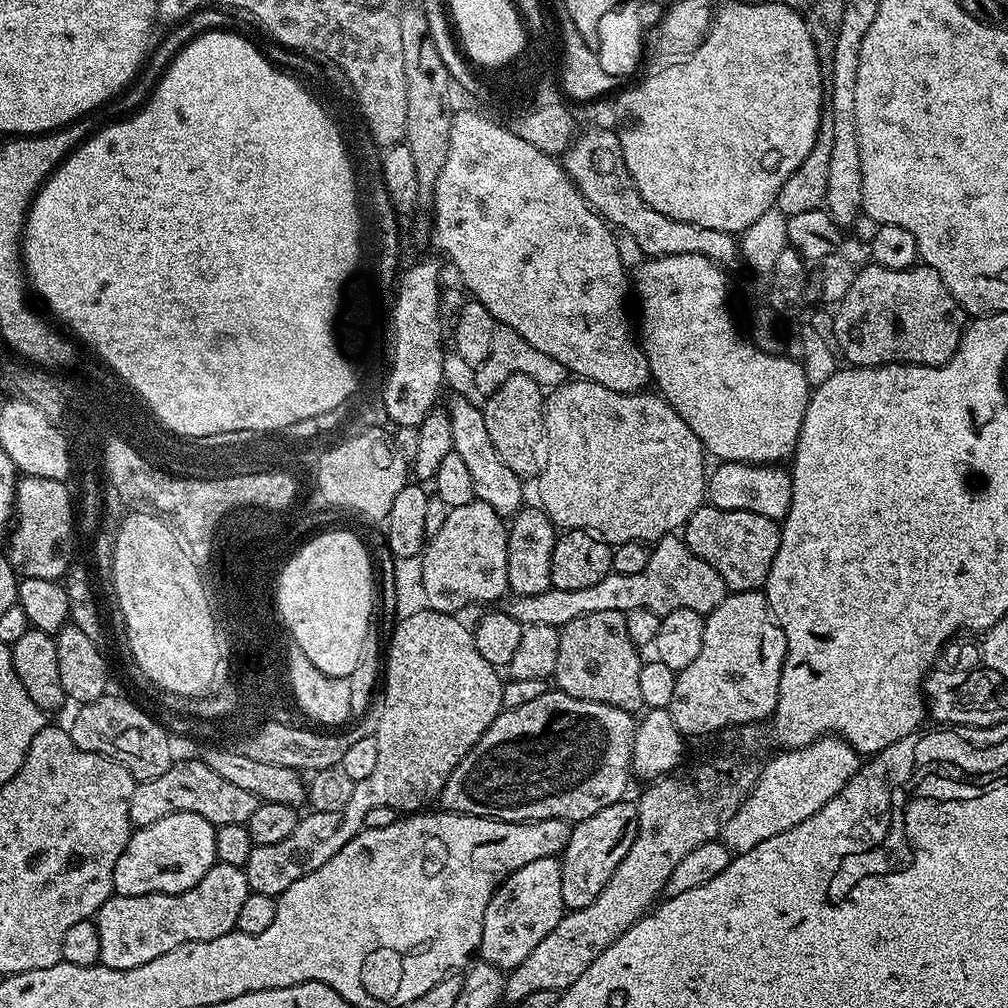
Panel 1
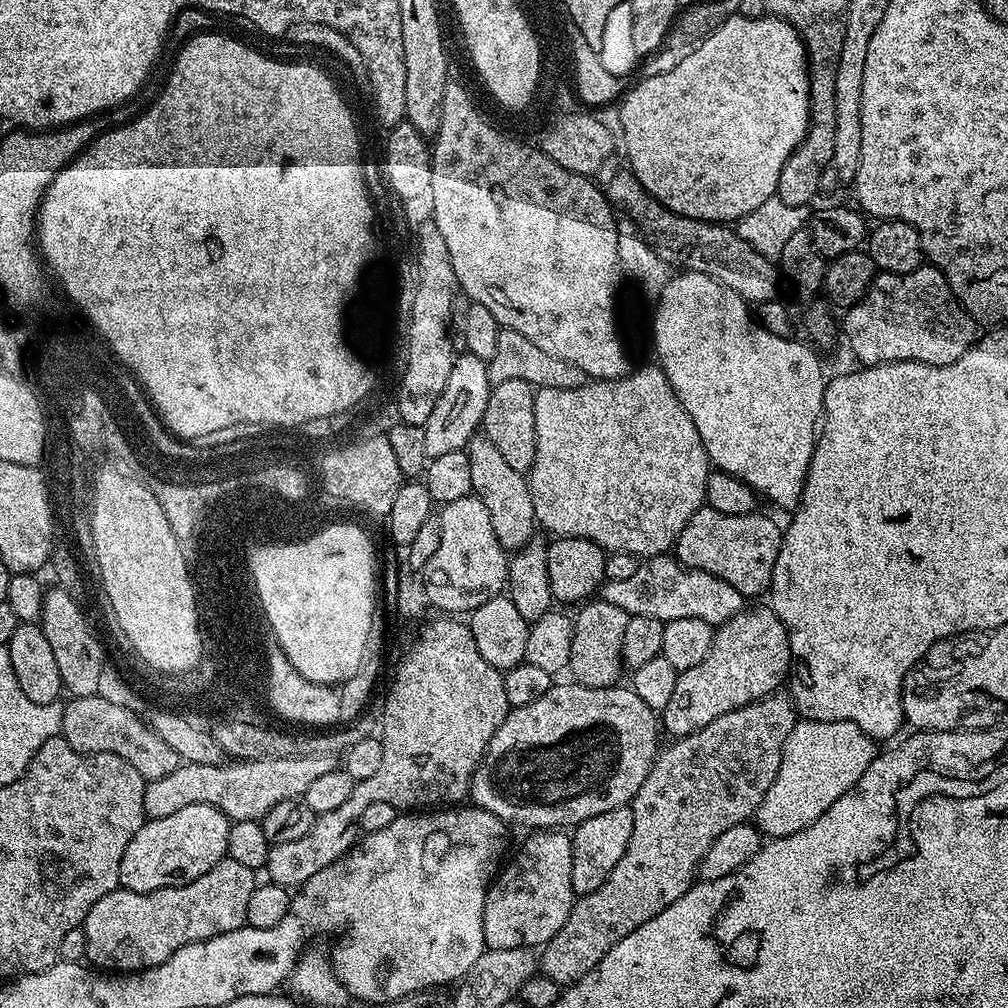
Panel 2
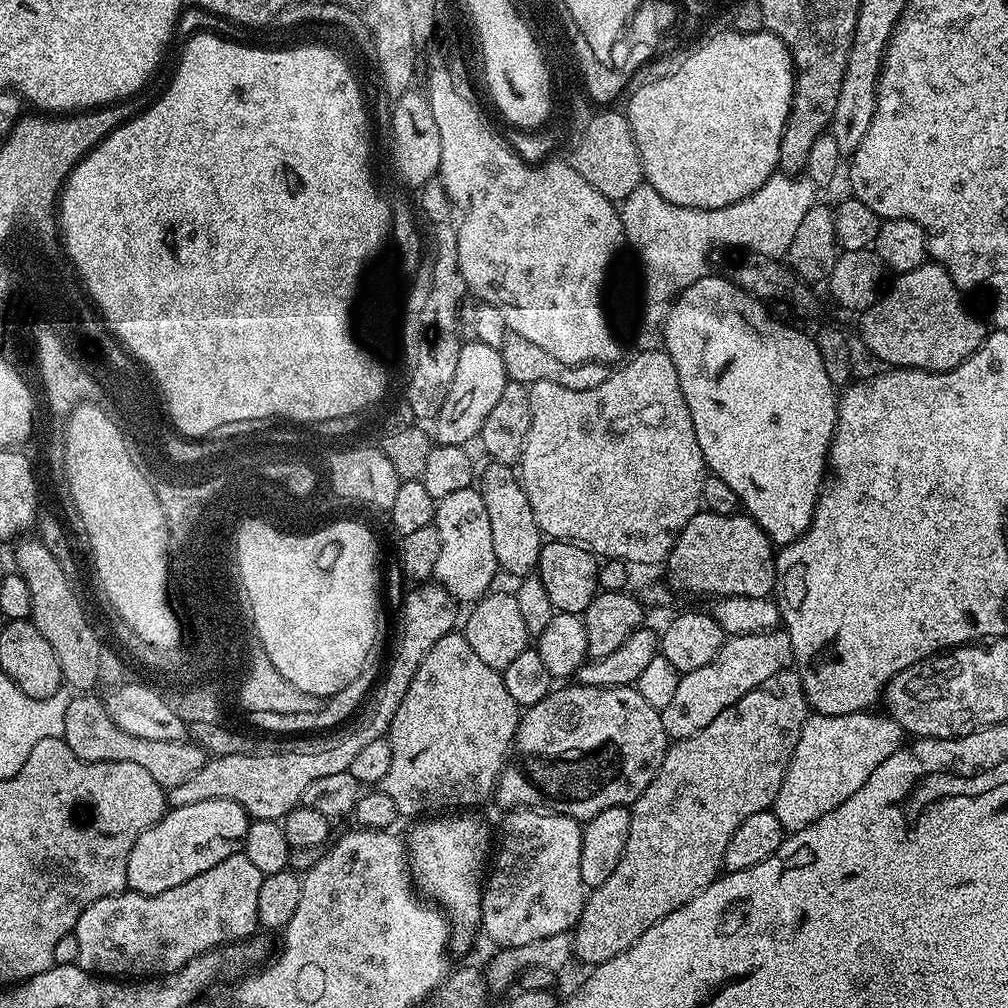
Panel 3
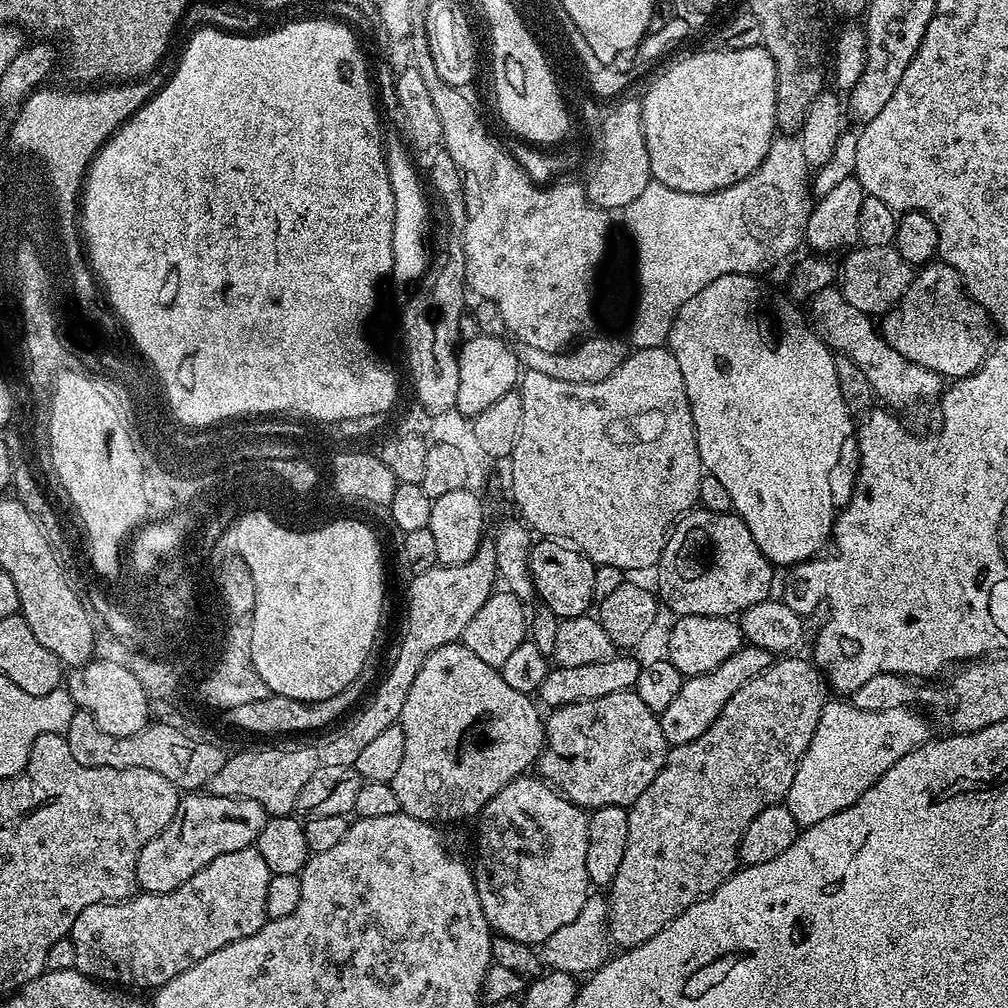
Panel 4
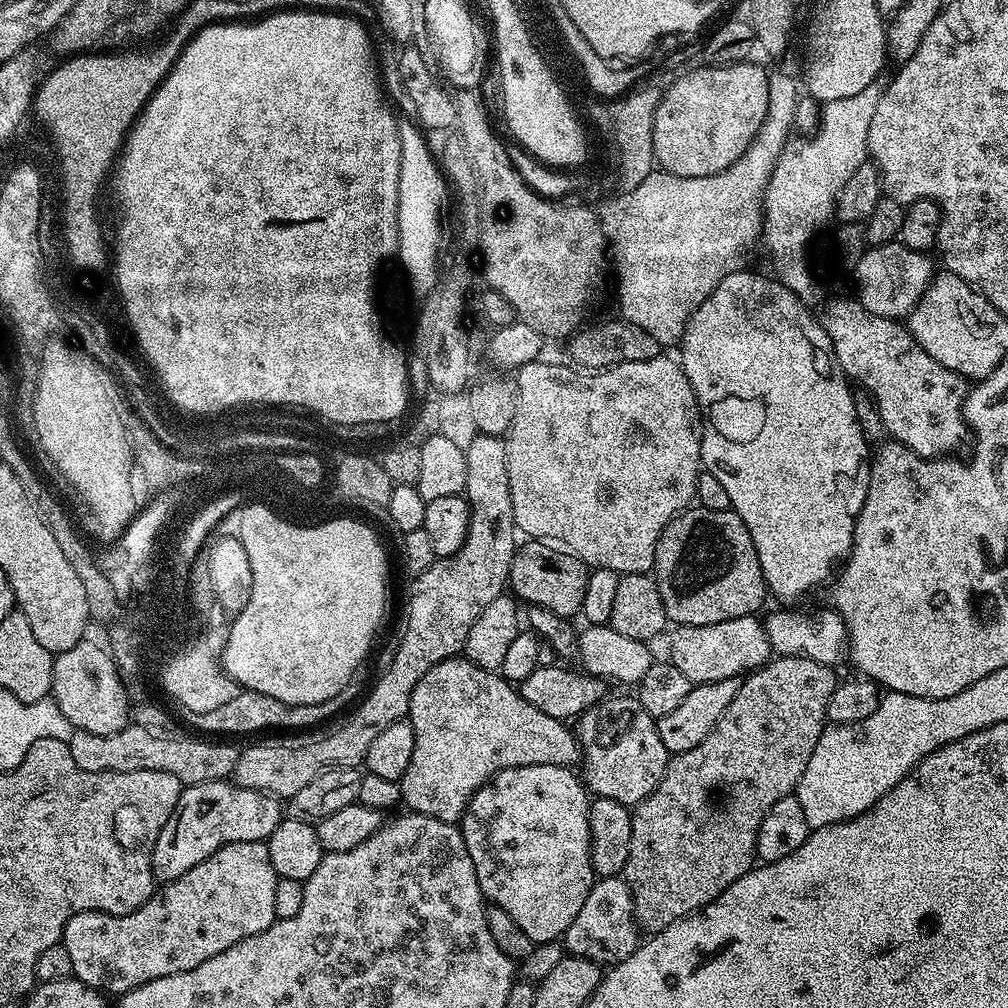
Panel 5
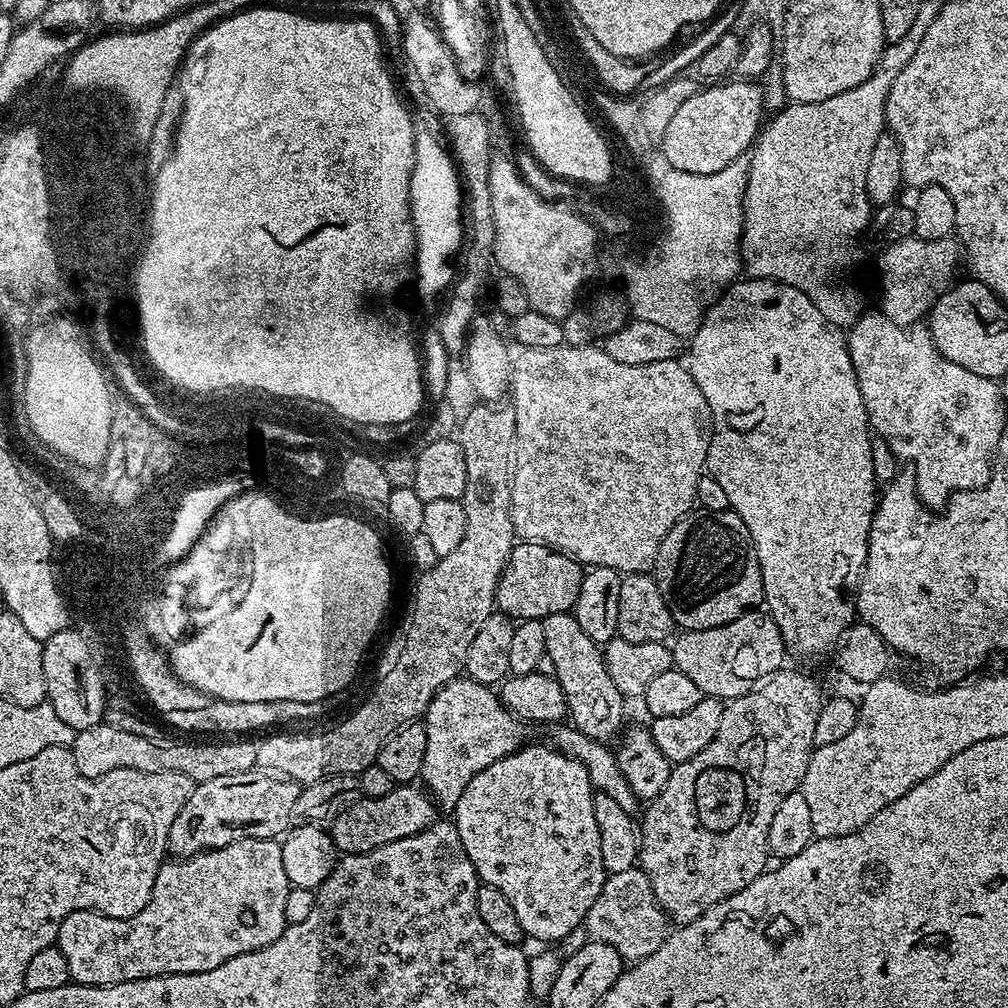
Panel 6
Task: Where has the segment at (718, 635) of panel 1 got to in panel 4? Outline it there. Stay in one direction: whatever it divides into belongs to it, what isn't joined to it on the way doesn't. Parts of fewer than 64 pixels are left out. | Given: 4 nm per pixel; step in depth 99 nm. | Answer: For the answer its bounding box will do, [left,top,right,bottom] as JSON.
[659,646,774,746]

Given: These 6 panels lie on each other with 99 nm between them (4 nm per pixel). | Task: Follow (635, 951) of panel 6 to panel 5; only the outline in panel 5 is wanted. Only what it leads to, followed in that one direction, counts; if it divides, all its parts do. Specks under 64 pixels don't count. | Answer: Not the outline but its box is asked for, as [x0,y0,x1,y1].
[562,876,638,966]

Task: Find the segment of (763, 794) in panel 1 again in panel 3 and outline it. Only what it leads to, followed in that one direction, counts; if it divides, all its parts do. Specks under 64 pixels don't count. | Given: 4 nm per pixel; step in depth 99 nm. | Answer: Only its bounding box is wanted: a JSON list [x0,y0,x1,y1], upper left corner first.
[771,711,906,834]

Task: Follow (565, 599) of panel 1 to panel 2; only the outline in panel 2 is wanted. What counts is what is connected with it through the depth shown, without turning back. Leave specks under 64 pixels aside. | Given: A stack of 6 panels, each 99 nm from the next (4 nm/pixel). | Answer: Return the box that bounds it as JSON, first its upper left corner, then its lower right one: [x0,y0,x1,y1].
[598,554,746,626]

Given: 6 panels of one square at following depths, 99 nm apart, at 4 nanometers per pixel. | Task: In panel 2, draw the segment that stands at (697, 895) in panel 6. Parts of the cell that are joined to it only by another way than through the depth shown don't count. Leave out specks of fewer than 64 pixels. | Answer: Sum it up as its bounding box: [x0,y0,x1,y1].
[538,694,798,986]

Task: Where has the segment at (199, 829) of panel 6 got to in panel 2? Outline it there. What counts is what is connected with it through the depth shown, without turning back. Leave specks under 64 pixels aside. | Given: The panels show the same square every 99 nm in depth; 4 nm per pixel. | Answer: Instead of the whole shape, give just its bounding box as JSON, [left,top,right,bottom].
[120,806,229,892]

